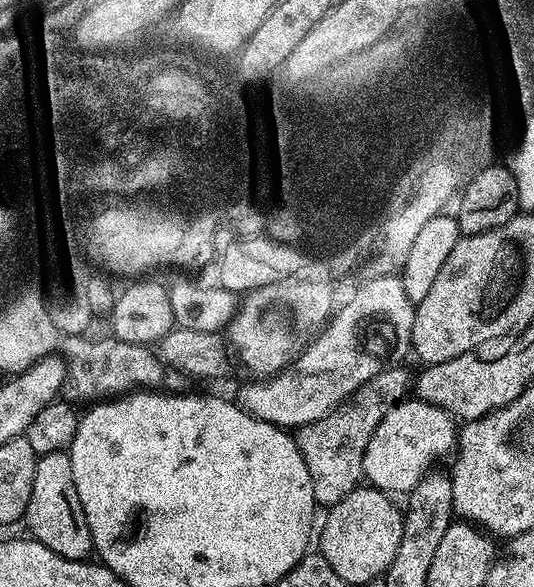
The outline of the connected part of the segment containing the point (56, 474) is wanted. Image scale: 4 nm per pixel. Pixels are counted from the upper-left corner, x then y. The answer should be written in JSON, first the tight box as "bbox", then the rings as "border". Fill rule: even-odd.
{"bbox":[23,451,93,560],"border":[[[67,451],[51,452],[40,456],[34,470],[34,490],[30,490],[28,509],[23,523],[28,524],[31,539],[46,545],[54,554],[71,560],[88,560],[93,555],[92,535],[78,502],[78,486],[74,486],[72,457]]]}

